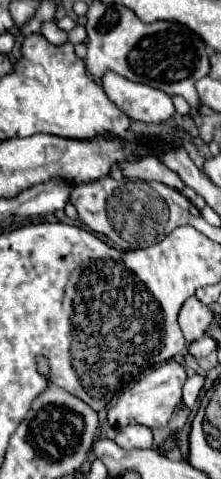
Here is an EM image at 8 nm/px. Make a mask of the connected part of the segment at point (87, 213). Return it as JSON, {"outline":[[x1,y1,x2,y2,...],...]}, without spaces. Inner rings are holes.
{"outline":[[112,177,80,183,76,185,70,195,70,203,76,207,80,221,96,233,106,235,122,249,126,249,126,241,112,229,108,215,106,215,106,199,112,195]]}

